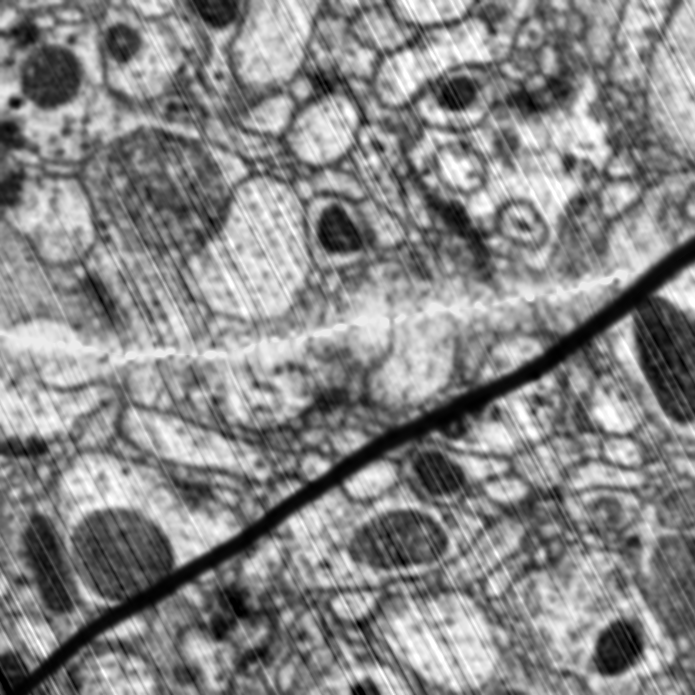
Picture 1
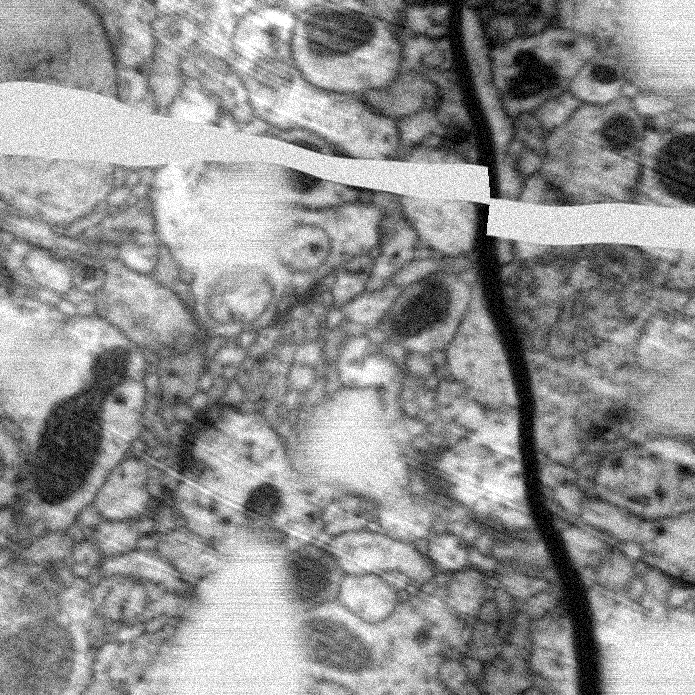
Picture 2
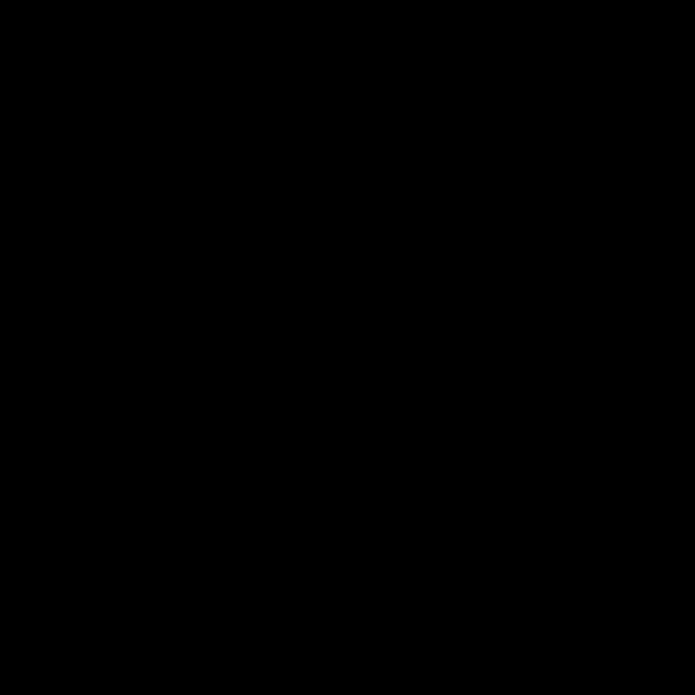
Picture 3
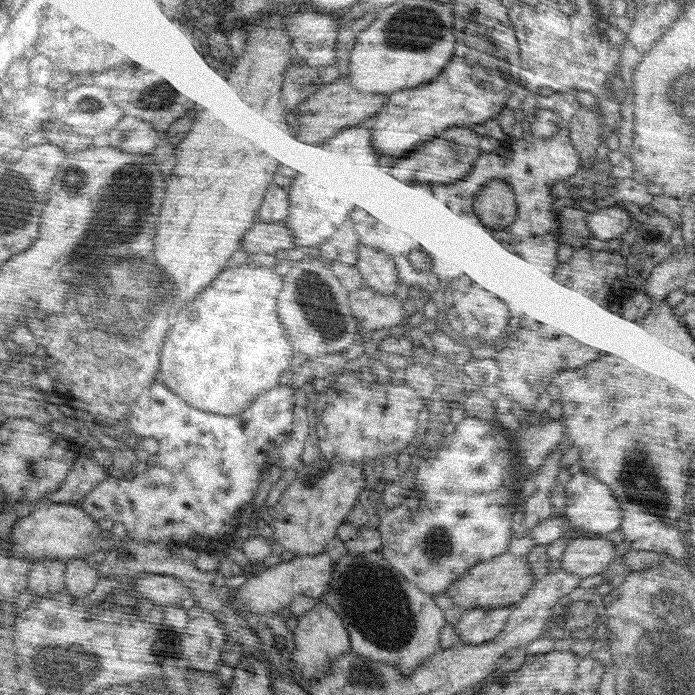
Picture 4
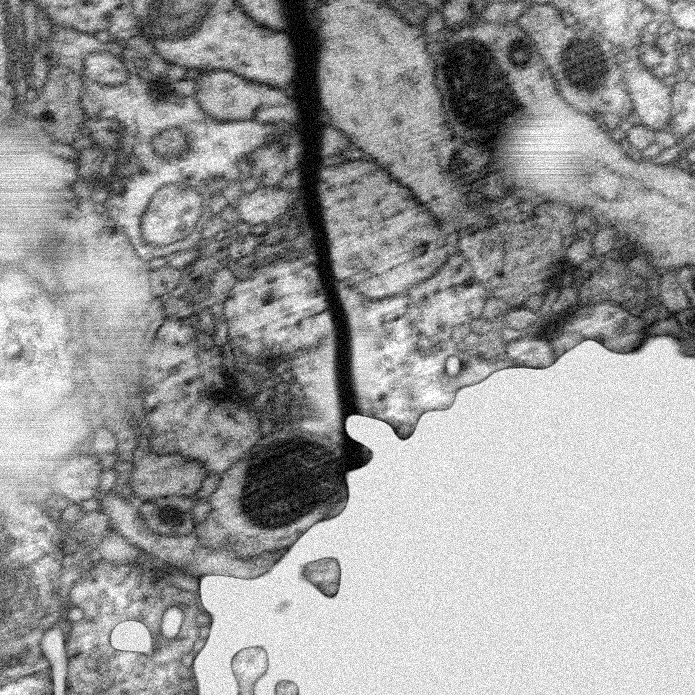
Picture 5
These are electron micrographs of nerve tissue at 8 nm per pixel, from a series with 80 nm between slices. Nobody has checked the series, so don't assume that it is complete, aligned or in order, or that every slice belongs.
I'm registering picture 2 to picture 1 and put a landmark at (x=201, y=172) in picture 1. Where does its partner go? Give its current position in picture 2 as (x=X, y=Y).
(x=517, y=286)

